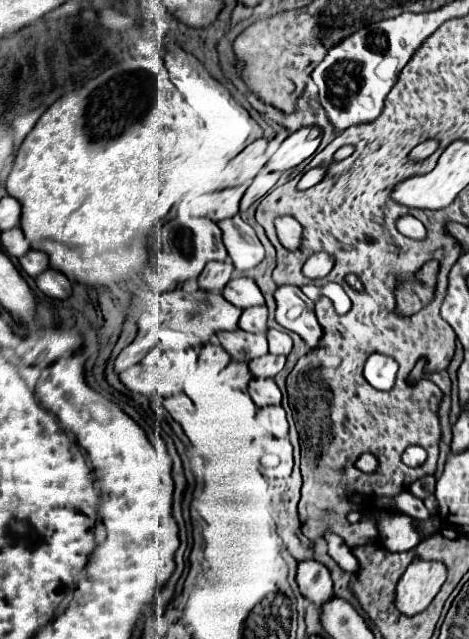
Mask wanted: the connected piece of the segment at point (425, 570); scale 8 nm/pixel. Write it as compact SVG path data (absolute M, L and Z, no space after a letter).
M420 557L412 559L396 585L395 606L402 615L416 615L424 611L440 591L446 579L446 567L438 563L424 563Z

